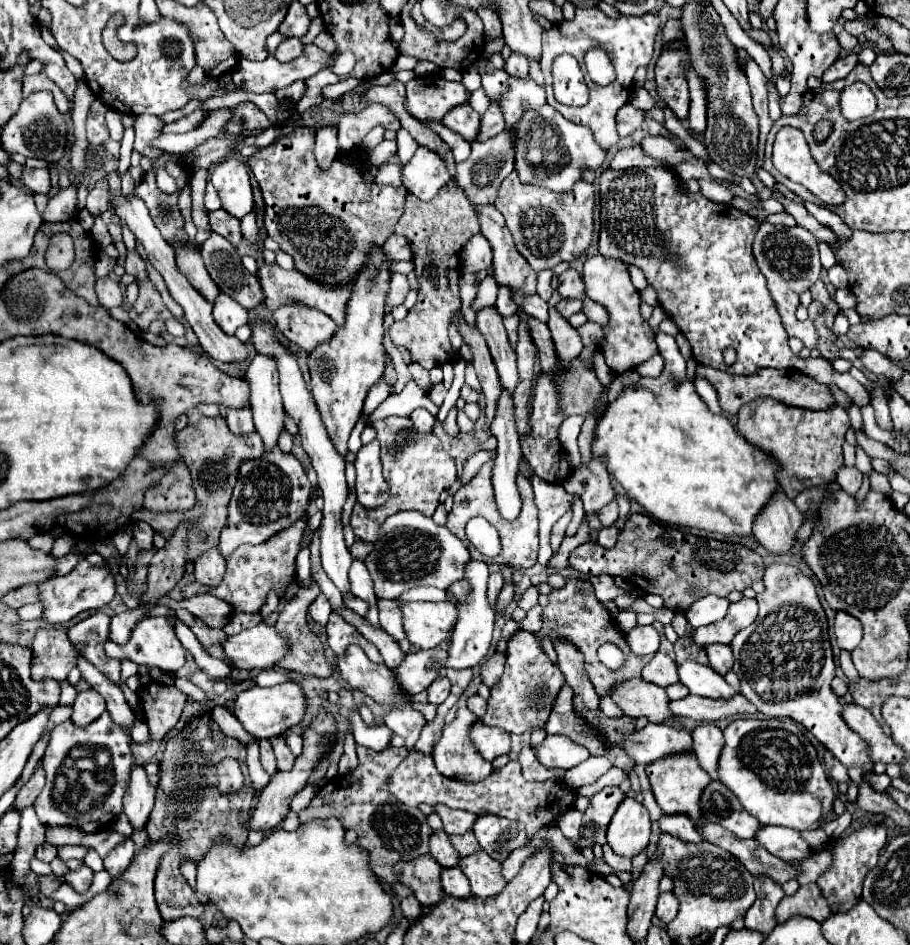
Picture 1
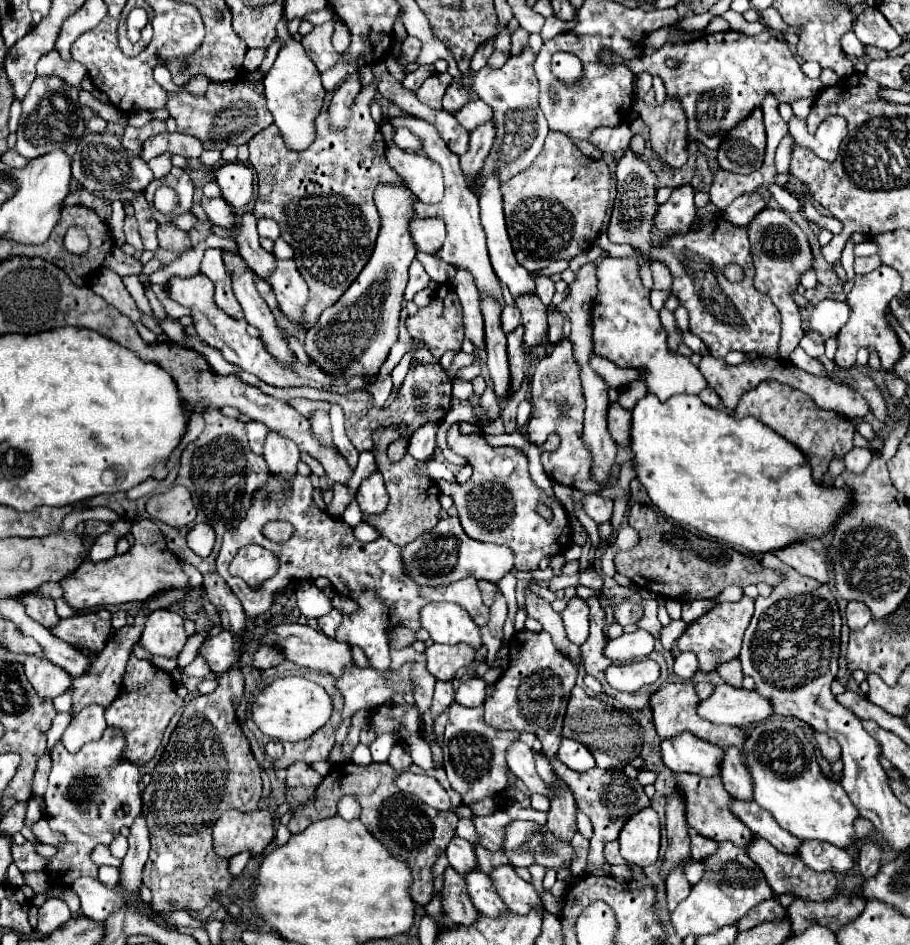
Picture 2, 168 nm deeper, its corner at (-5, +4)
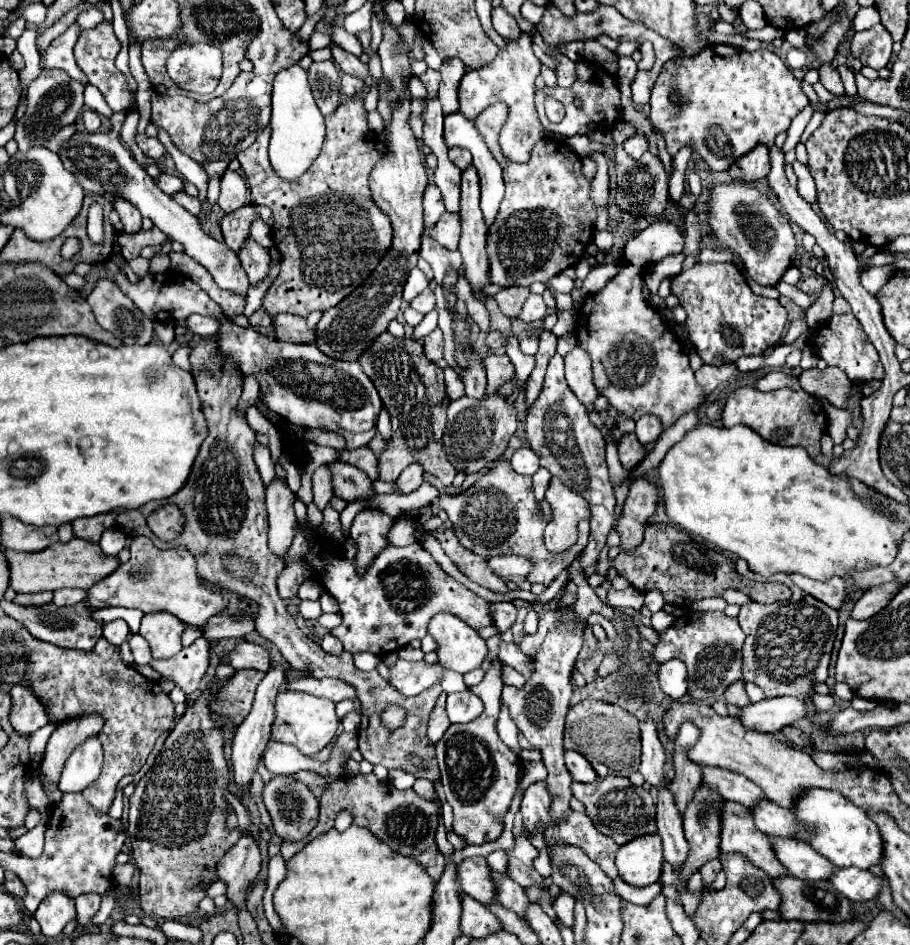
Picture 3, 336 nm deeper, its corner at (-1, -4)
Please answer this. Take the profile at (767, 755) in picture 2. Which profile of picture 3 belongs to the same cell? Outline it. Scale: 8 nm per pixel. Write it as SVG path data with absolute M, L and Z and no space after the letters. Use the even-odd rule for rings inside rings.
M818 787L806 789L796 797L790 811L796 817L796 839L808 843L836 867L868 869L870 865L880 865L882 841L876 823L866 811L848 803L838 791L824 791Z

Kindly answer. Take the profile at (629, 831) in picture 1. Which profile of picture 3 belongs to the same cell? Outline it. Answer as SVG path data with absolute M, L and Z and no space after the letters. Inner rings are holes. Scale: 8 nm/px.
M642 835L624 843L616 853L620 877L630 885L656 883L662 871L662 841L660 835Z

